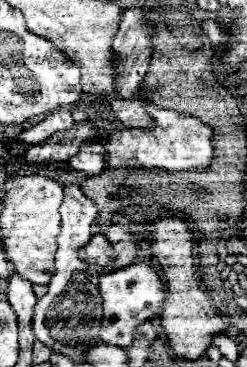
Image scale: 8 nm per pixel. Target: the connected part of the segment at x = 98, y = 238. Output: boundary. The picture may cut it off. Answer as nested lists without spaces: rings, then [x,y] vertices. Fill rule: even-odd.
[[[95,234],[93,240],[89,240],[85,252],[81,254],[83,258],[87,258],[89,262],[97,264],[97,266],[109,266],[115,262],[115,250],[113,244],[105,238],[105,234]]]

